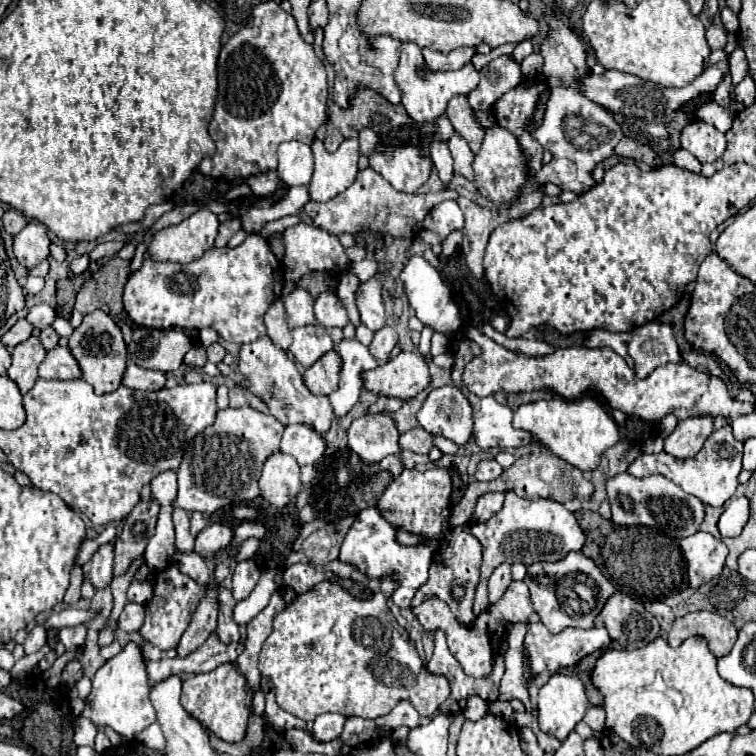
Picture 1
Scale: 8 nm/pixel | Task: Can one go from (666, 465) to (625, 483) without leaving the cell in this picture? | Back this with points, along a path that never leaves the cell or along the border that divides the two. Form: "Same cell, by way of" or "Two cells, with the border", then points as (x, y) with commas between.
Two cells, with the border (627, 471), (632, 476), (637, 476), (638, 478), (661, 474), (668, 478), (668, 480), (675, 482), (684, 492), (699, 498), (705, 505)

